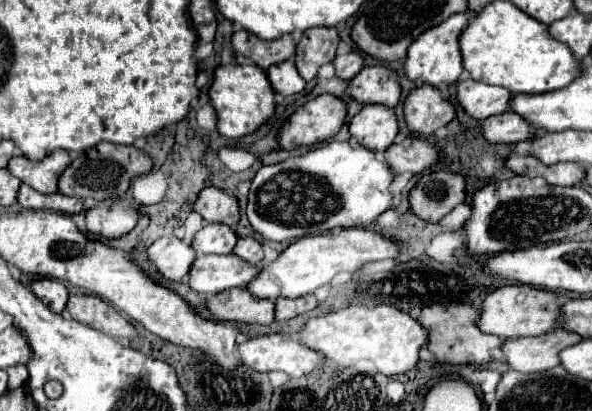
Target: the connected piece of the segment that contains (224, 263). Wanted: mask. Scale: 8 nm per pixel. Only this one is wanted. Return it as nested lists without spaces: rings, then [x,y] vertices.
[[[197,255],[187,275],[187,285],[209,297],[231,287],[245,287],[255,275],[257,267],[237,255]]]

